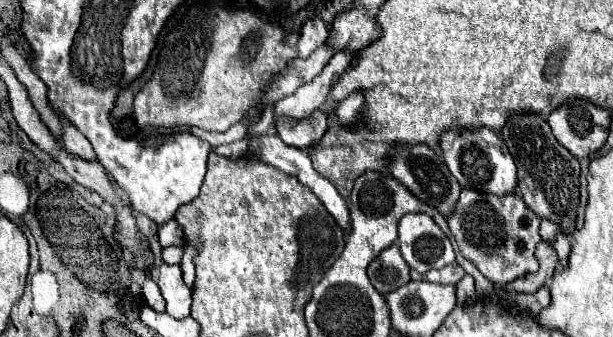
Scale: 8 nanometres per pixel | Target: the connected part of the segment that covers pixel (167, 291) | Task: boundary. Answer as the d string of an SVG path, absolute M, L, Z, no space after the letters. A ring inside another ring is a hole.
M161 265L161 277L157 281L163 299L167 301L167 313L173 319L189 317L191 307L191 291L183 283L181 265Z

